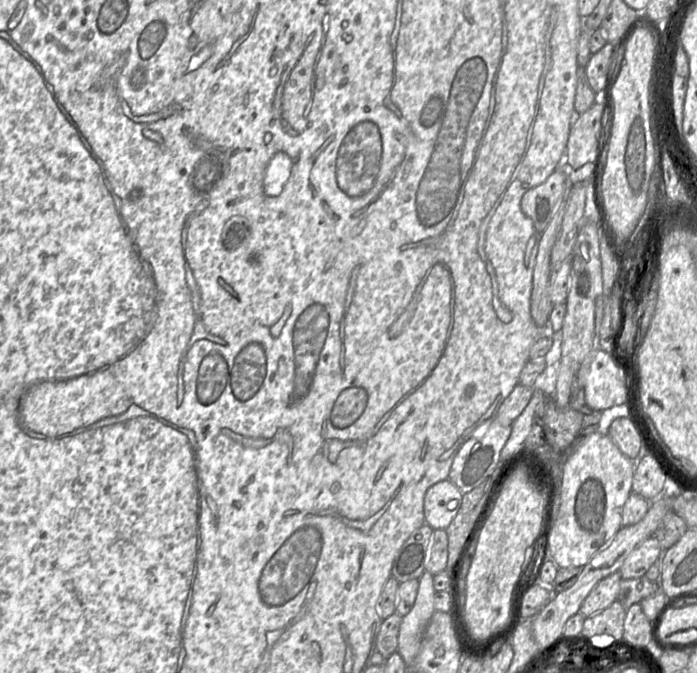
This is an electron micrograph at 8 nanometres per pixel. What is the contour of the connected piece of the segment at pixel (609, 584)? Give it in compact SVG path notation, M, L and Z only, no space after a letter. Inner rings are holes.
M617 571L599 581L581 604L578 613L586 618L609 607L617 600L621 580Z

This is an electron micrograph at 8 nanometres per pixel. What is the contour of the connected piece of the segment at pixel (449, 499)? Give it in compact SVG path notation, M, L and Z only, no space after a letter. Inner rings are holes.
M449 479L428 488L424 496L425 523L432 529L445 530L457 514L463 493Z

